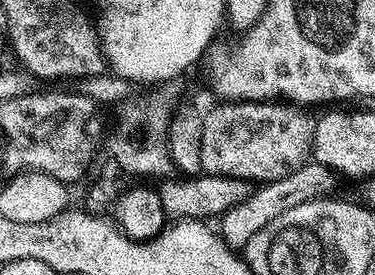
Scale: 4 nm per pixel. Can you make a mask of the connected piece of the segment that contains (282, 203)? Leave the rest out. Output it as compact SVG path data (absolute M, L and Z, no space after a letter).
M308 161L305 166L294 170L288 177L262 184L245 201L231 207L220 218L221 228L219 228L219 233L232 248L241 249L253 237L254 233L272 223L281 213L288 212L296 205L328 196L335 185L335 178L337 178L336 172L331 167Z

